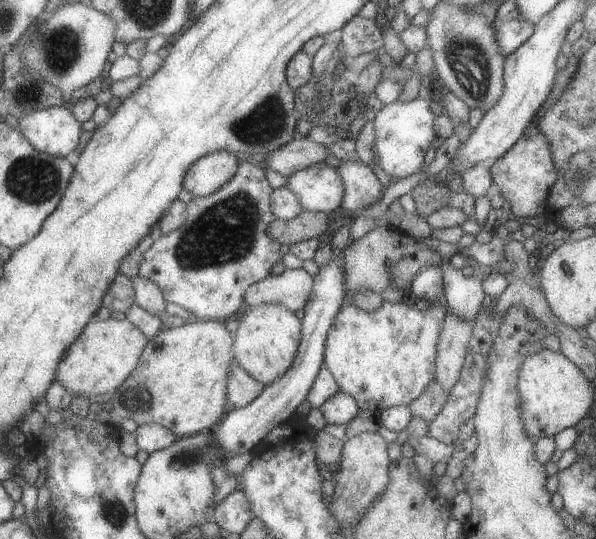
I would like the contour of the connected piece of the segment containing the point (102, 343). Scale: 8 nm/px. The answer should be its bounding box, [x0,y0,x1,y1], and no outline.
[59,317,149,398]

